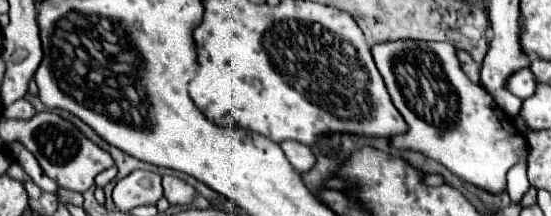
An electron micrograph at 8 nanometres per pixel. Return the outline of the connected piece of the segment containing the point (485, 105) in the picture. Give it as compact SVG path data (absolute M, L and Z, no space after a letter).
M392 41L386 45L374 45L372 55L380 75L384 77L386 89L392 97L394 107L402 113L408 131L392 139L394 147L414 149L430 159L448 167L462 181L476 185L492 195L506 191L506 173L520 161L526 161L530 155L530 145L522 131L512 125L512 119L504 115L494 99L482 85L474 85L456 59L456 51L450 43L436 41Z

